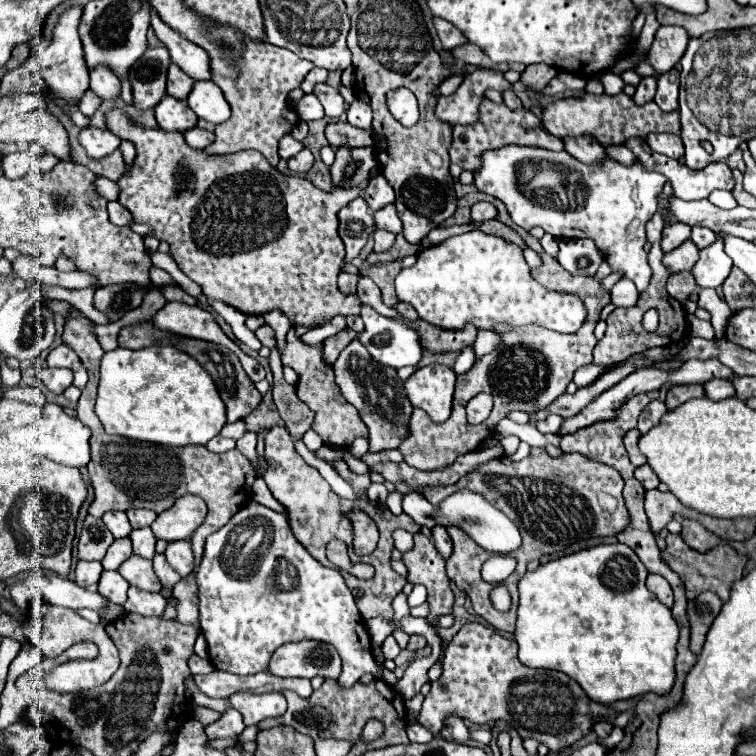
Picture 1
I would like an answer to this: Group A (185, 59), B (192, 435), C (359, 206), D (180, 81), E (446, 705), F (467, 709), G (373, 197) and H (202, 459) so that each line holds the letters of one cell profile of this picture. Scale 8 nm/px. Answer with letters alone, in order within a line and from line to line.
A
B
C
D
E F
G
H

